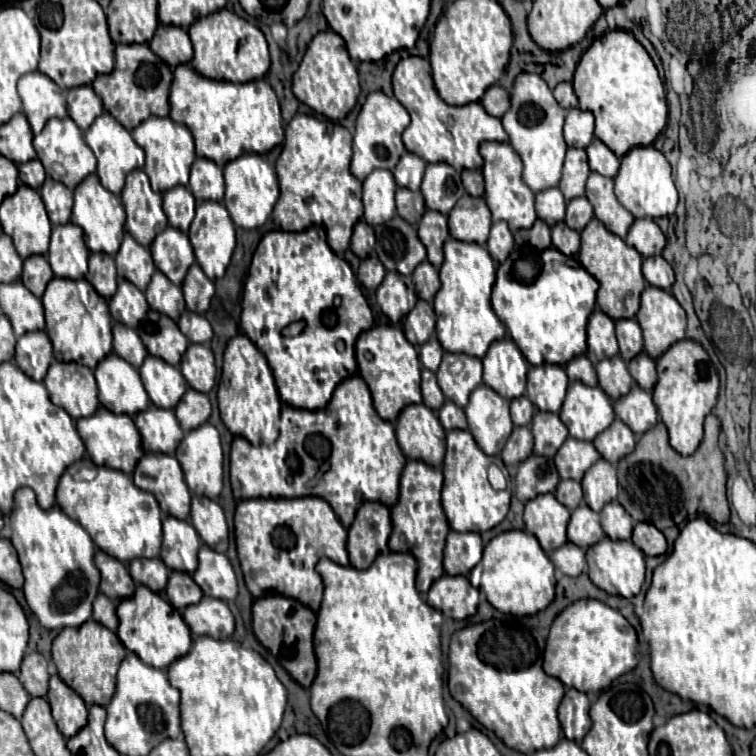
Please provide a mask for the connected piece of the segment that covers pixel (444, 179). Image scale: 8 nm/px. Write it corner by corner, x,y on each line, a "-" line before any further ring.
446,162
426,164
426,172
422,178
422,196
430,210
438,210
448,216
454,208
456,200
464,194
464,186
460,182
460,172
454,170

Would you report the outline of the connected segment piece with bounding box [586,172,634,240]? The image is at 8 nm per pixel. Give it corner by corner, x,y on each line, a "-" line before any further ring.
590,172
586,180
586,198
594,206
594,216
616,236
624,240
634,216
618,202
614,194
614,180
598,172

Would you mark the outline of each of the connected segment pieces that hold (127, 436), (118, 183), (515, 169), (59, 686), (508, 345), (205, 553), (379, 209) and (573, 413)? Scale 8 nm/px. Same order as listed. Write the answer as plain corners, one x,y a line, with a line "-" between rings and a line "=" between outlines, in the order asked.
100,406
92,416
78,418
76,428
78,428
78,434
84,442
90,458
98,466
108,466
108,468
116,468
126,474
132,474
136,460
140,460
140,456
144,454
138,428
134,424
132,416
128,416
128,414
114,414
114,412
108,412
104,406
=
104,112
102,116
98,116
94,120
94,124
84,132
84,140
92,148
96,160
98,160
96,174
100,176
100,182
104,184
104,188
108,188
114,194
120,194
128,172
144,166
144,150
134,142
132,134
116,118
112,118
108,112
=
482,142
480,154
484,158
482,174
484,174
484,186
486,186
486,204
492,212
492,222
504,220
508,222
510,230
516,232
520,228
532,228
536,216
534,208
534,192
522,182
522,160
518,154
506,144
506,142
=
60,676
50,678
50,690
46,694
50,706
52,706
52,716
58,726
58,730
70,738
74,736
80,728
84,728
88,720
88,712
84,706
84,700
68,688
=
504,336
502,340
490,344
486,356
482,358
482,366
484,384
506,400
512,400
526,392
528,364
510,336
=
206,544
200,546
198,568
192,578
206,596
234,600
238,594
238,582
230,560
224,554
208,548
=
374,170
364,180
364,220
368,224
382,224
384,220
390,220
396,214
394,204
394,192
396,182
390,170
=
570,382
560,410
560,420
566,424
572,438
594,440
612,424
614,418
612,400
600,386

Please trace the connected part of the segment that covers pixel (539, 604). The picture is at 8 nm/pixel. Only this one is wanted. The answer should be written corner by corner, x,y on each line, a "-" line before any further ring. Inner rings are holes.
508,530
494,536
484,546
482,566
480,590
486,594
488,602
504,614
530,616
544,610
554,600
554,564
544,554
538,540
526,530

